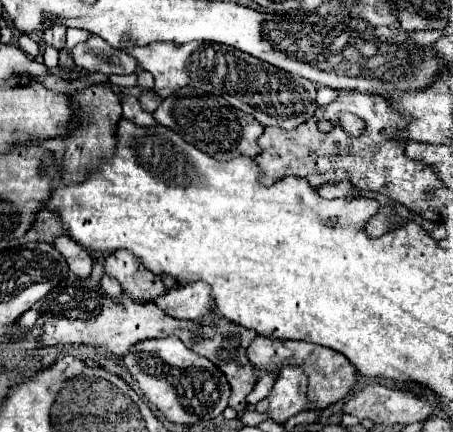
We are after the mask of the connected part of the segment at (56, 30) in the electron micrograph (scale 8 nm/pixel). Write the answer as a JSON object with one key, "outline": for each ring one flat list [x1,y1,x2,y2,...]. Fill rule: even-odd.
{"outline":[[52,22,46,30,44,30,44,42,62,50,66,44,66,26,62,22]]}

